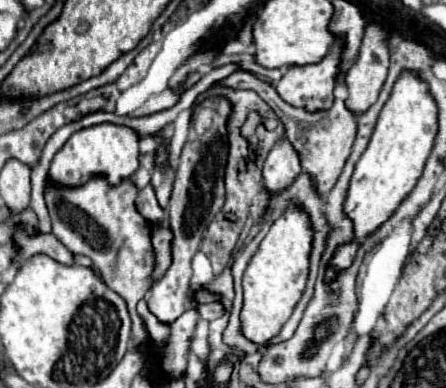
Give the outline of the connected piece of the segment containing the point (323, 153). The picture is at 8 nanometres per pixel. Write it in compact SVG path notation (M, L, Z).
M237 70L233 72L231 76L223 78L221 82L217 82L217 86L223 86L223 88L251 88L255 90L273 110L275 114L281 118L283 126L285 126L285 138L293 144L295 152L299 154L299 160L301 160L301 168L311 176L313 180L313 188L315 192L323 198L331 192L331 188L335 186L341 170L343 170L343 164L345 160L349 158L349 152L351 152L351 144L355 140L355 130L357 130L357 122L355 118L351 116L351 112L347 112L345 104L343 104L343 98L335 98L333 106L327 110L327 112L307 112L303 108L293 108L289 106L287 102L281 100L281 96L275 92L275 88L259 78L255 78L253 74L245 72L245 70Z

